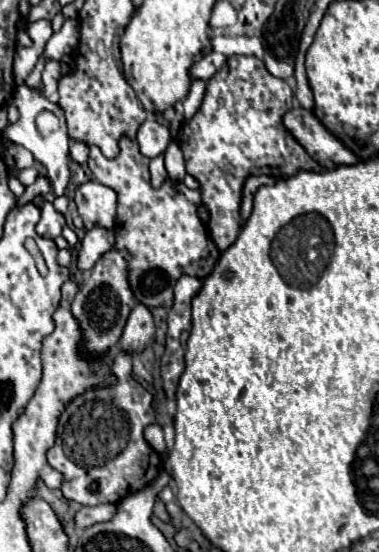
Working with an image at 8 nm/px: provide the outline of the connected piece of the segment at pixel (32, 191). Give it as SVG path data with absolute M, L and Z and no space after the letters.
M38 175L33 185L25 187L25 193L17 199L17 205L31 203L35 197L45 197L49 191L51 191L51 181L49 181L49 178L43 175Z

